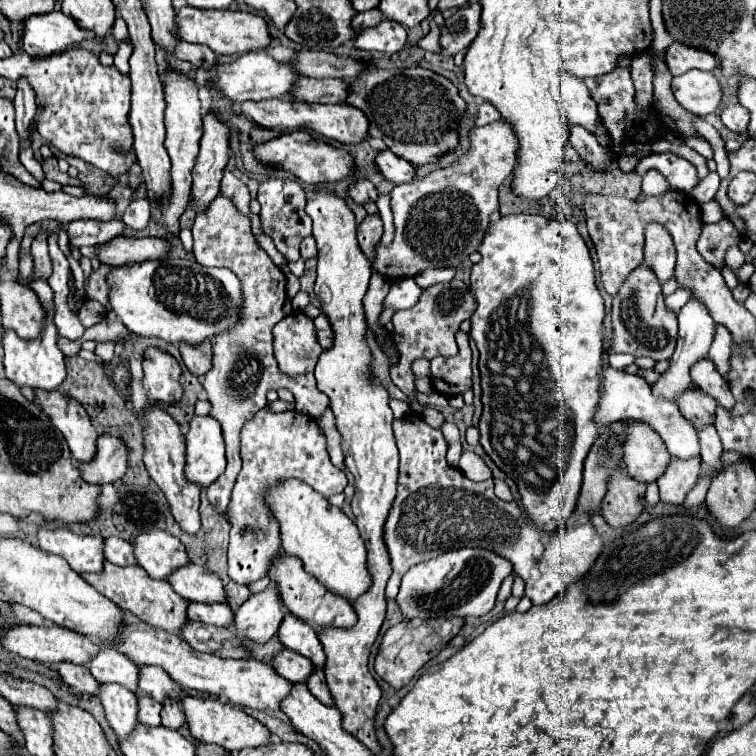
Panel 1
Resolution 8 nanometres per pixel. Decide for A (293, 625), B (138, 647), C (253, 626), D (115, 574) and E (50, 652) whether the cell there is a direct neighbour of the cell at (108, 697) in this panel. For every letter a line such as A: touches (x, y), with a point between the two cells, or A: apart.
A: apart
B: apart
C: apart
D: apart
E: apart

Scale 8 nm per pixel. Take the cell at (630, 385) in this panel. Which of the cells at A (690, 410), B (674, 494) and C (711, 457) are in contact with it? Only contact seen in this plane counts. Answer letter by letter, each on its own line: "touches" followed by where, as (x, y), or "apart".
A: touches (684, 415)
B: touches (685, 458)
C: touches (698, 441)

